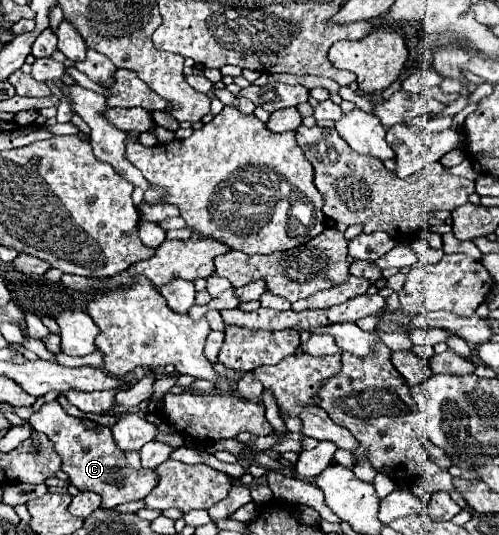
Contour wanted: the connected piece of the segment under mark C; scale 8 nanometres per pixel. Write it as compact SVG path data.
M58 400L46 402L40 410L36 410L30 416L28 422L36 432L42 432L50 438L50 442L54 444L54 452L62 458L62 472L66 472L68 480L78 490L90 490L90 492L100 494L104 508L114 508L124 502L142 500L158 484L156 470L138 468L140 454L120 450L114 442L110 428L106 426L88 428L80 418L68 416L58 404Z

